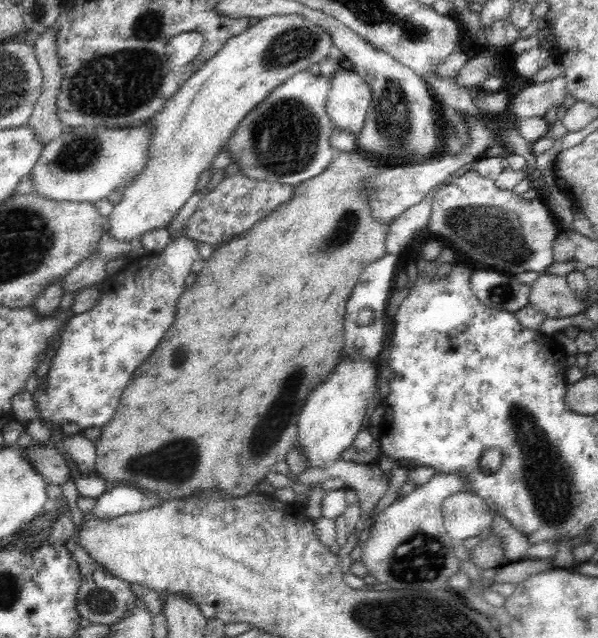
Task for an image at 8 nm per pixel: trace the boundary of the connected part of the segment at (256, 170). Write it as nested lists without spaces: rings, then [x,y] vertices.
[[[306,70],[294,74],[286,82],[274,88],[268,97],[257,104],[236,127],[230,140],[226,142],[226,151],[232,163],[238,164],[239,173],[248,178],[277,182],[278,184],[299,185],[302,181],[318,176],[335,158],[335,152],[330,145],[334,123],[326,111],[326,98],[331,88],[331,79],[326,76],[314,76]]]

